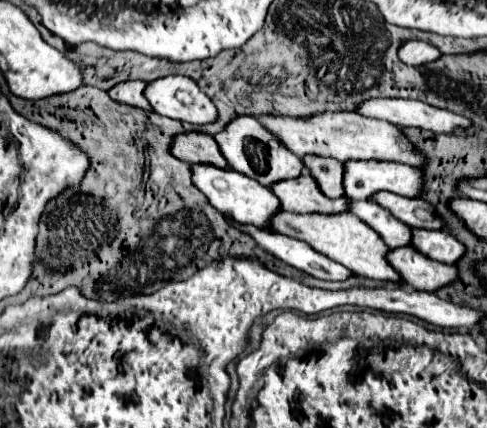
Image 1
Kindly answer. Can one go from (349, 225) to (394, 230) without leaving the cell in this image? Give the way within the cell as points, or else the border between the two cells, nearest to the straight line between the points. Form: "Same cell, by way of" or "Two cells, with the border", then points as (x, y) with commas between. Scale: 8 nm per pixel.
Two cells, with the border (348, 211), (358, 219), (366, 222), (367, 226), (370, 226), (379, 234), (383, 242), (390, 249)

